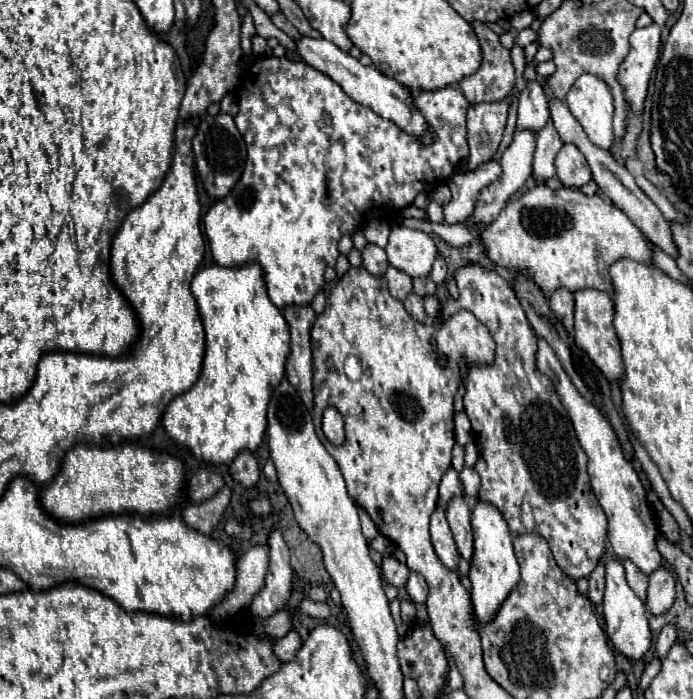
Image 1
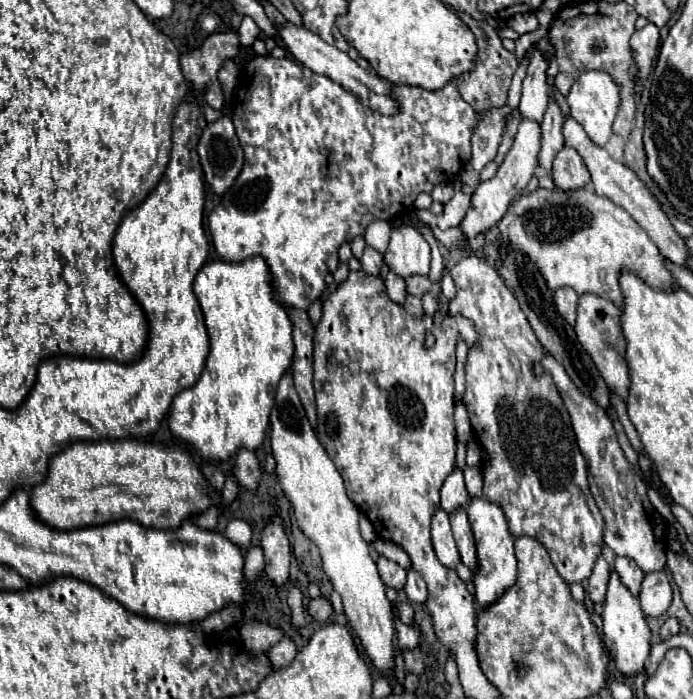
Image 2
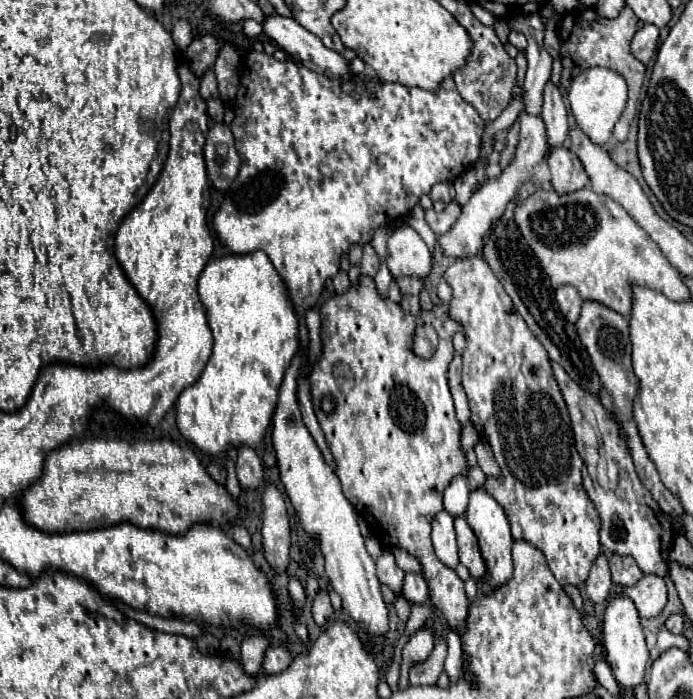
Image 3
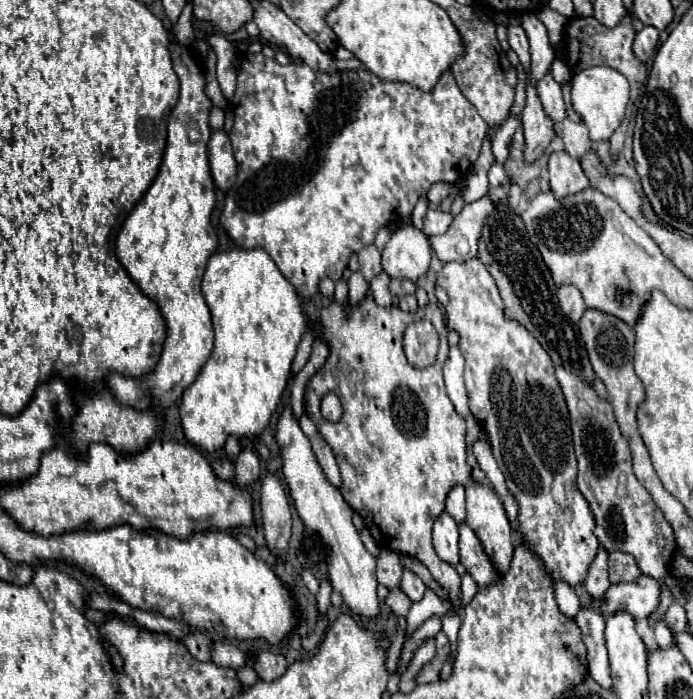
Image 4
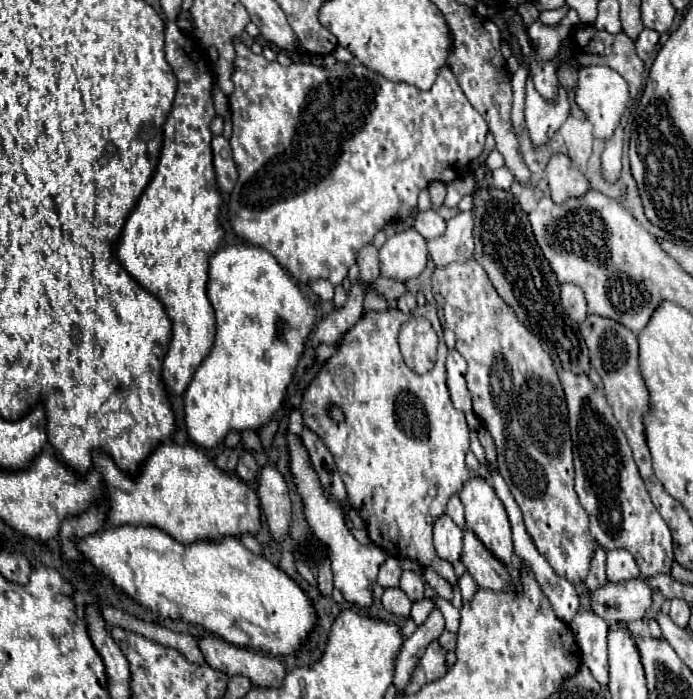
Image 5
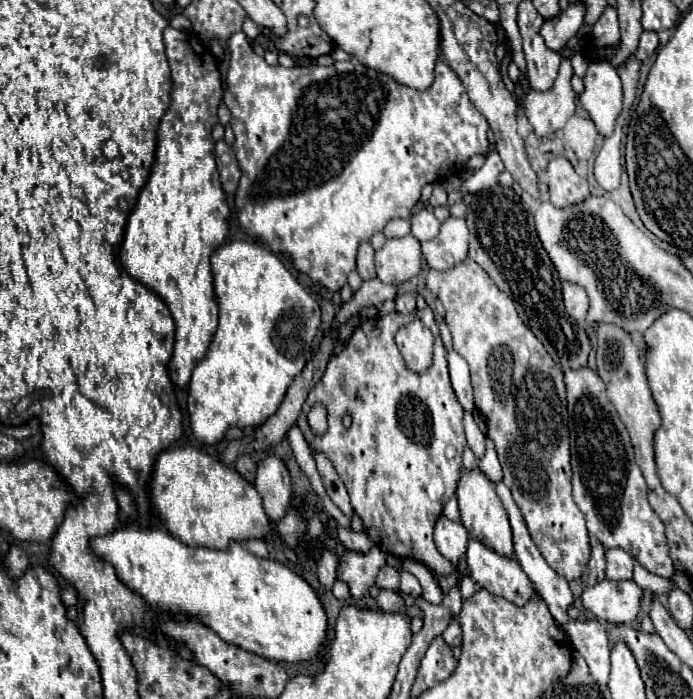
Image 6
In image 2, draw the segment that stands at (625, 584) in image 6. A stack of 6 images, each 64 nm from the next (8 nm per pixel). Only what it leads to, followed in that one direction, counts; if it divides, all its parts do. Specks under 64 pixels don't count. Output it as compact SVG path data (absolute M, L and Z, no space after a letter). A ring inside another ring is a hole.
M664 570L646 574L642 582L642 594L640 594L640 606L646 616L660 616L668 610L672 602L672 586L670 578Z

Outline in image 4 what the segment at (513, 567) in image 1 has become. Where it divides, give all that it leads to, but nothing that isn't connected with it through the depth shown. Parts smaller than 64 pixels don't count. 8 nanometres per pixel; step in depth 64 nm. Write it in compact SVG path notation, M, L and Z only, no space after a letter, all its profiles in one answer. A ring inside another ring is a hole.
M472 484L470 488L466 488L466 524L474 530L474 534L482 542L484 552L496 566L498 574L504 576L510 568L514 542L512 542L512 528L510 528L510 520L506 516L504 504L500 502L500 498L492 488L486 488L484 484Z

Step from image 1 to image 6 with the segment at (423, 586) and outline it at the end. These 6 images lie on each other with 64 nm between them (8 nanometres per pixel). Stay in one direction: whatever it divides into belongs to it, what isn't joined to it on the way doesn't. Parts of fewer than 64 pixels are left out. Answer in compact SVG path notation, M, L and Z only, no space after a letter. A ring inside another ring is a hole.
M402 572L402 578L400 578L400 592L404 594L410 594L412 598L418 598L422 594L422 588L420 588L420 582L414 574L410 572Z

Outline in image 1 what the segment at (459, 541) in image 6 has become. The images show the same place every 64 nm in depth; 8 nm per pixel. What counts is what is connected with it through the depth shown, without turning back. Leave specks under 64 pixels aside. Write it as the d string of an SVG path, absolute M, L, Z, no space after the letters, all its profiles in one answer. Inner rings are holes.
M436 508L434 514L432 514L432 520L430 520L430 536L432 536L432 544L434 544L434 550L440 558L440 562L450 568L450 570L456 570L458 568L458 560L460 560L460 554L456 552L456 544L452 540L452 532L448 528L448 520L446 520L446 512L444 508Z

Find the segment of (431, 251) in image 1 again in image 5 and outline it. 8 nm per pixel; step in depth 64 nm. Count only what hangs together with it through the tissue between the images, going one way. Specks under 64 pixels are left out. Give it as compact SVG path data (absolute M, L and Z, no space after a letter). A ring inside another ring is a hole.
M414 228L390 236L380 248L380 274L394 280L416 278L426 268L426 262L426 240Z

